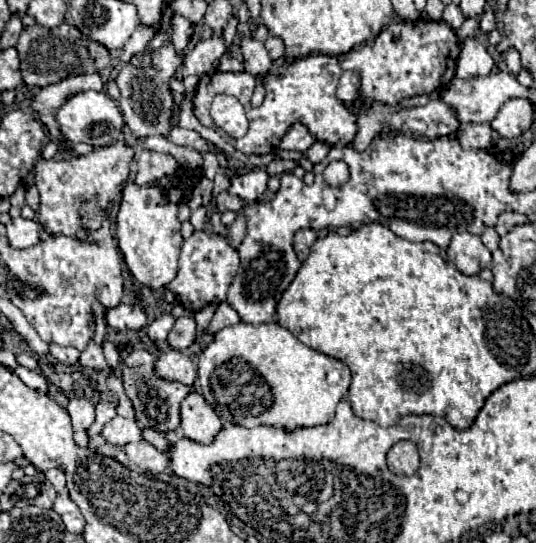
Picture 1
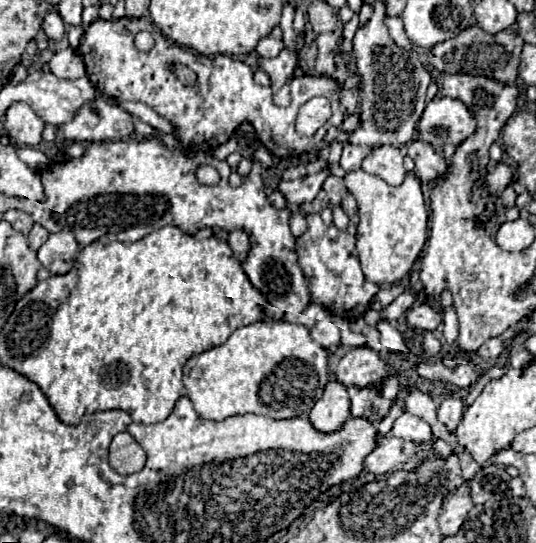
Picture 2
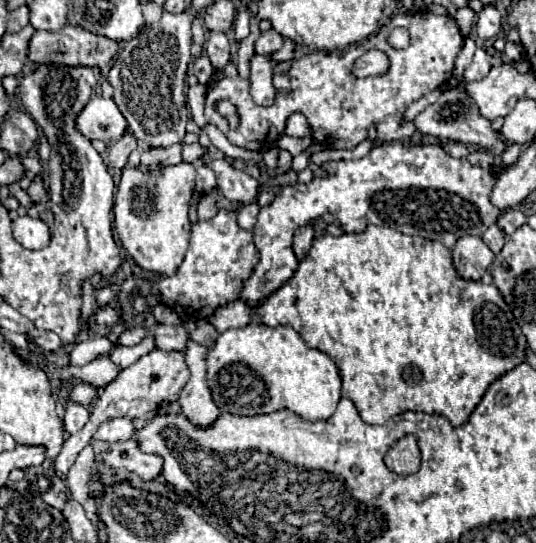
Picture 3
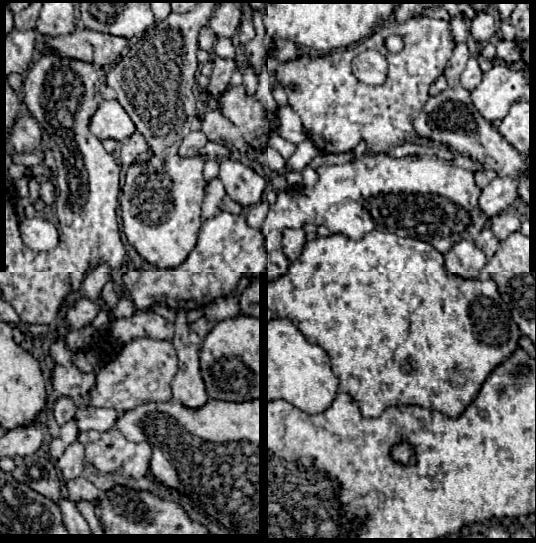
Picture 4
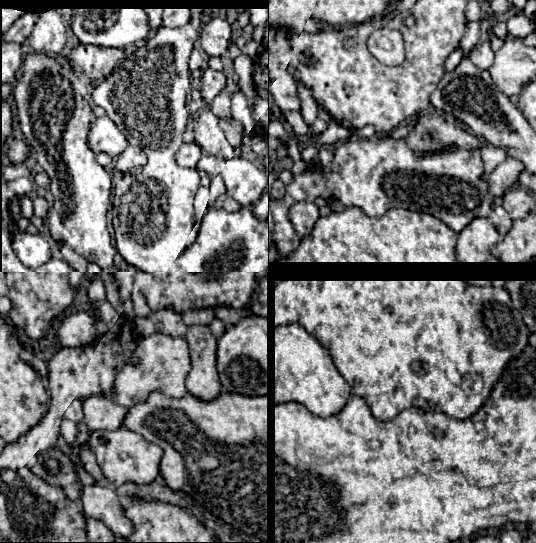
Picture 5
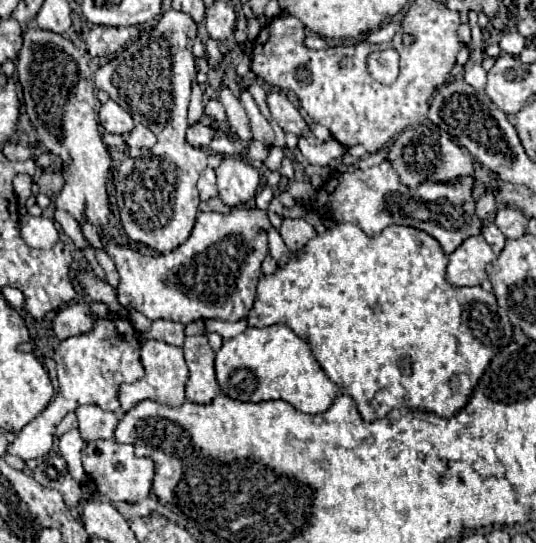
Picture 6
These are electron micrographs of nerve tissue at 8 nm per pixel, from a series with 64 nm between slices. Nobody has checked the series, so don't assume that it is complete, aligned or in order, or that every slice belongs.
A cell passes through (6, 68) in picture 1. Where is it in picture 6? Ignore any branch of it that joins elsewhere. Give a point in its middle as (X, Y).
(4, 42)

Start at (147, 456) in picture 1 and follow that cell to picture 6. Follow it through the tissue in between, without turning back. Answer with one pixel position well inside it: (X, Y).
(120, 477)

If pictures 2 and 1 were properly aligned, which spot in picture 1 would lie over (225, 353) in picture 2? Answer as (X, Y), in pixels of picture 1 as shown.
(304, 356)

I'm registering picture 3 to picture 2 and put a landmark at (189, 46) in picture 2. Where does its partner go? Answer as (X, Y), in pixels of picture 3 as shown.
(352, 43)

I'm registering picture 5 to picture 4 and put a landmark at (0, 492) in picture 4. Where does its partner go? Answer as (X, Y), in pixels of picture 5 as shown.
(13, 490)

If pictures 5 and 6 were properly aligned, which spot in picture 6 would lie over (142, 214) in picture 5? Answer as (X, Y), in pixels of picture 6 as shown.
(146, 196)

